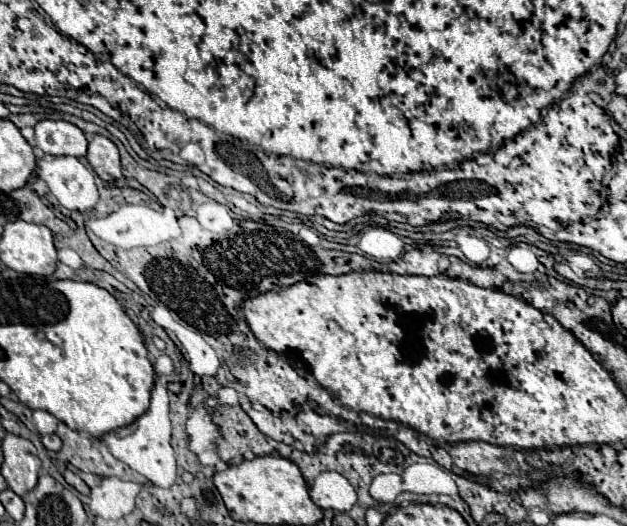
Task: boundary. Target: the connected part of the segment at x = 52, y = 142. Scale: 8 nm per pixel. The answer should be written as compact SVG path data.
M43 119L35 125L35 145L49 155L73 155L85 157L87 139L85 133L67 121Z

